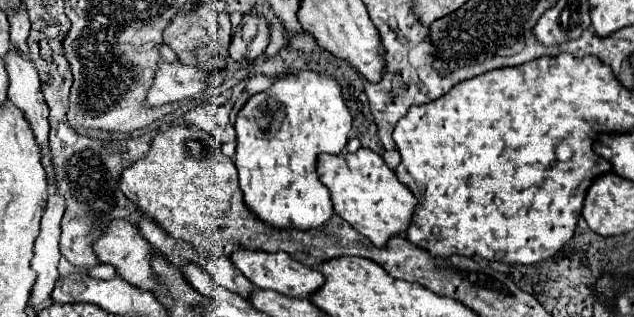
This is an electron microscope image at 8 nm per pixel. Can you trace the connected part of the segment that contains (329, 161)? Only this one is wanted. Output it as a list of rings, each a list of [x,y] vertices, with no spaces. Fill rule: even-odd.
[[[362,147],[356,153],[342,151],[340,155],[320,155],[316,169],[318,179],[330,191],[336,215],[348,221],[376,247],[386,247],[390,237],[404,233],[412,223],[412,213],[418,201],[412,191],[398,181],[394,171],[388,169],[378,153]]]

